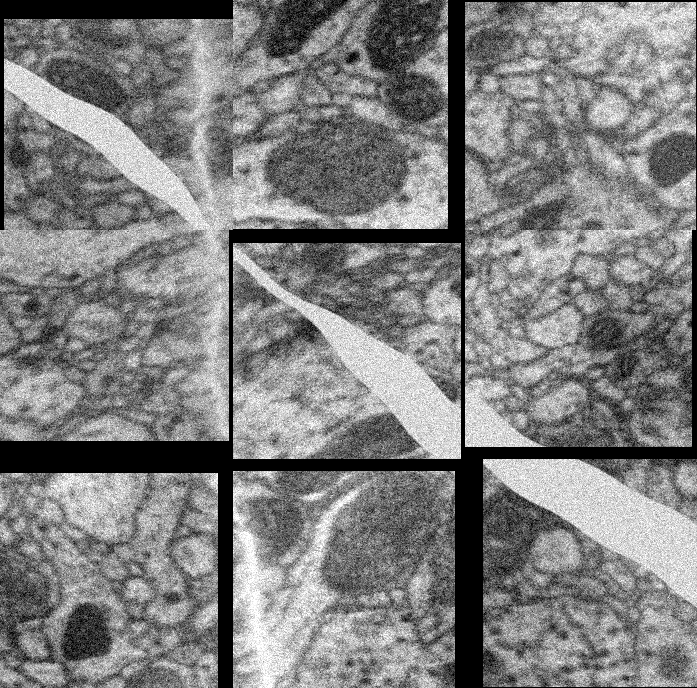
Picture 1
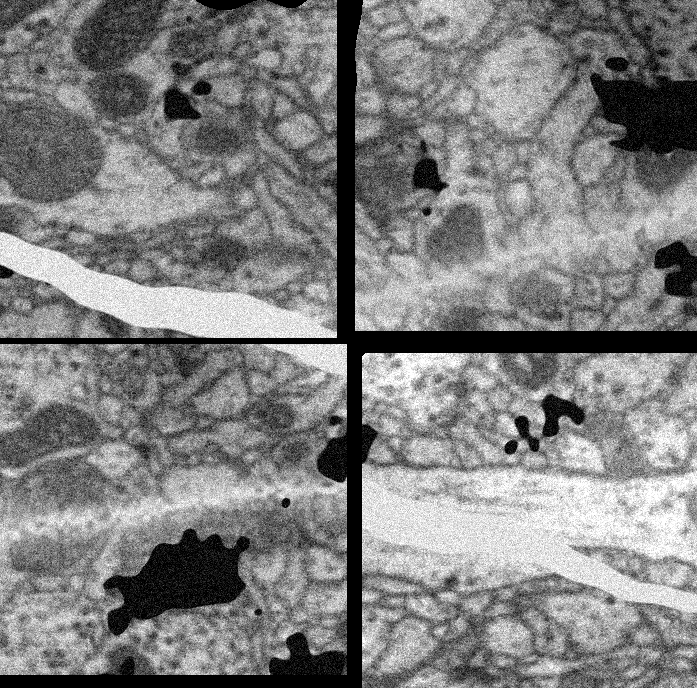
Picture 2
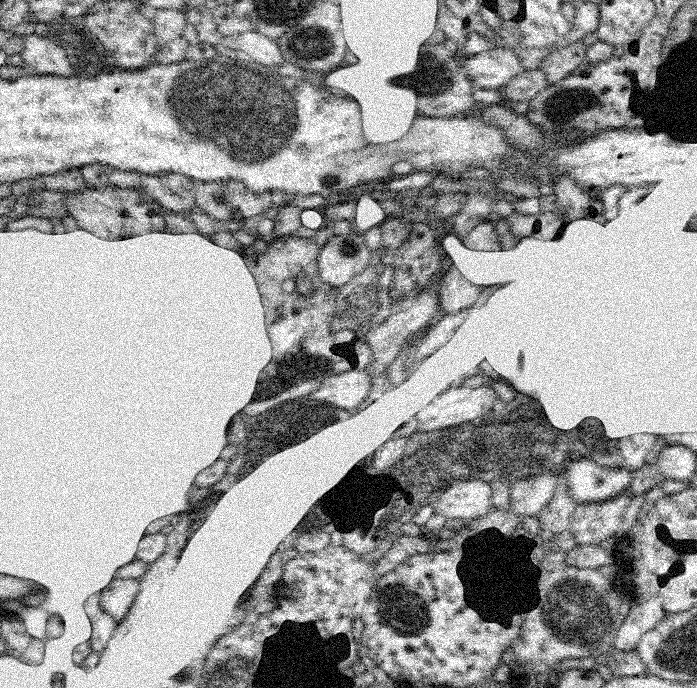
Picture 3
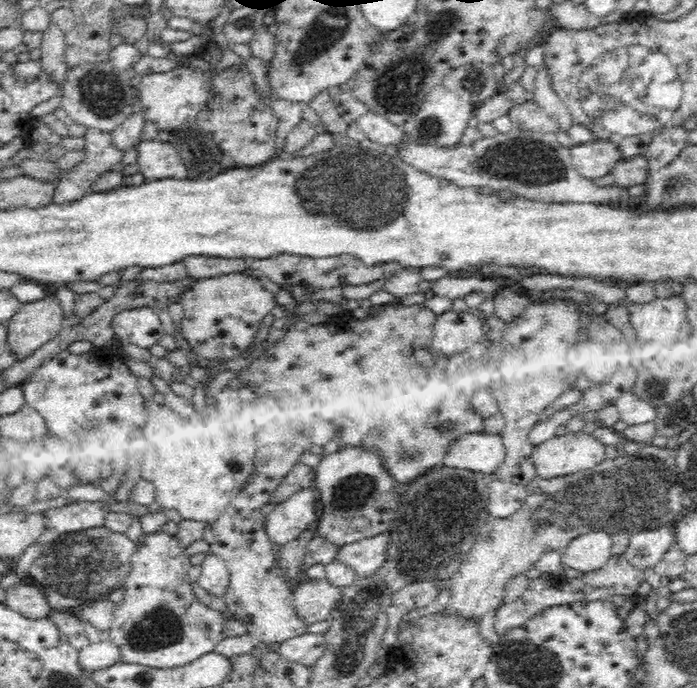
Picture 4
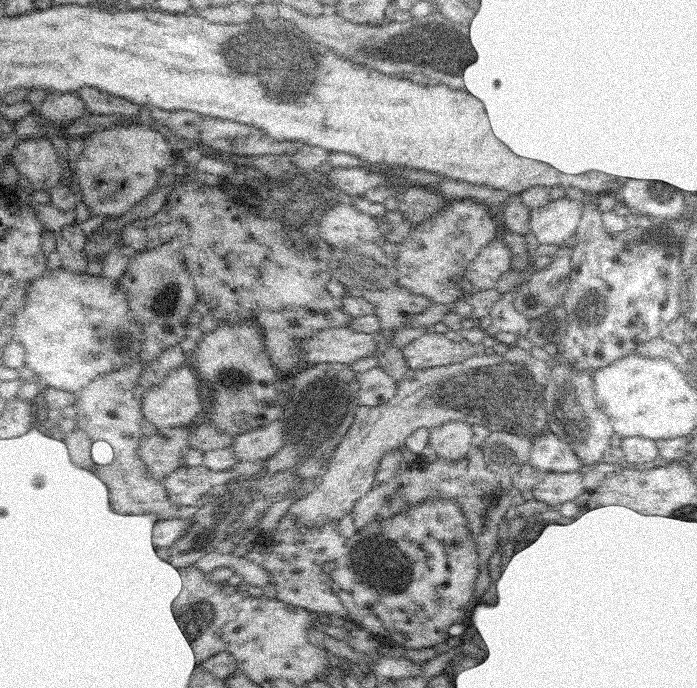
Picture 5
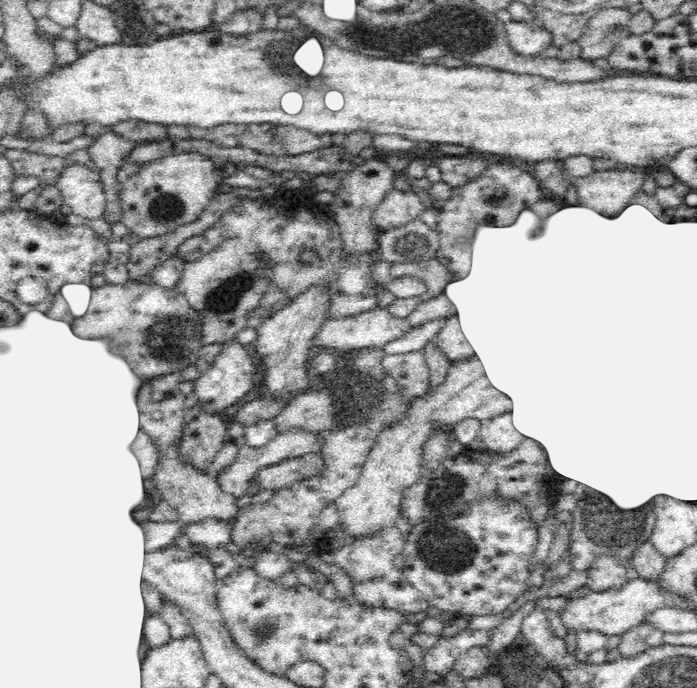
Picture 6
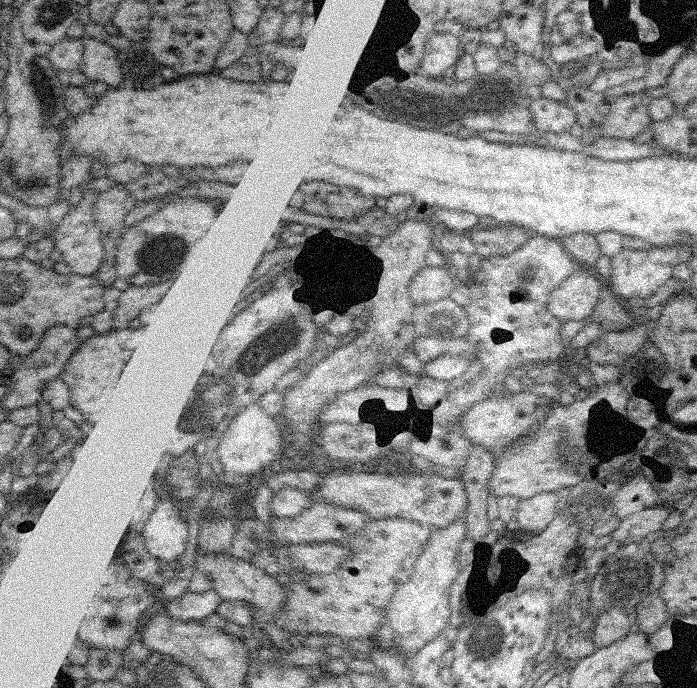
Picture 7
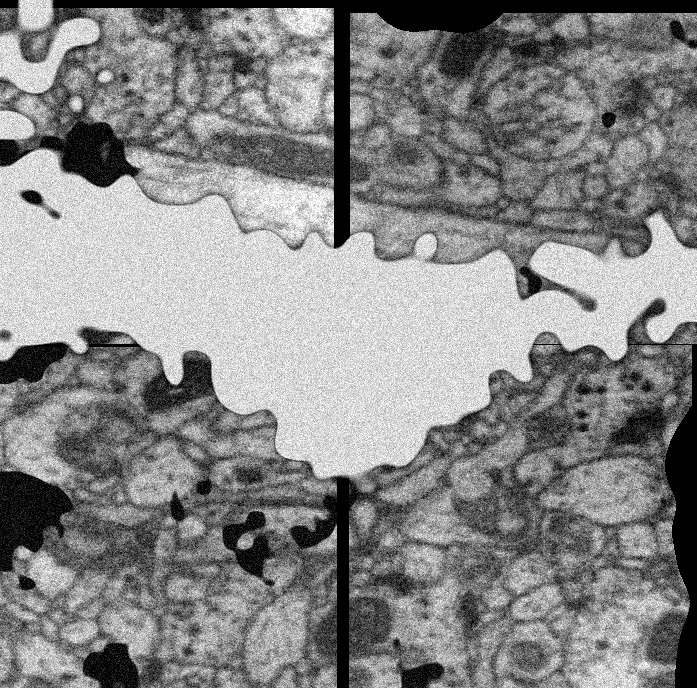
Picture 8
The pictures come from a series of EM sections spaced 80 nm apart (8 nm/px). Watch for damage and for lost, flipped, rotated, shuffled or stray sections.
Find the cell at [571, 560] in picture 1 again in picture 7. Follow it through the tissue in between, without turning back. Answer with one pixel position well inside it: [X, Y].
[537, 513]

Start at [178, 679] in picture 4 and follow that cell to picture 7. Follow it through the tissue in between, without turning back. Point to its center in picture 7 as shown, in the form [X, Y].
[194, 606]

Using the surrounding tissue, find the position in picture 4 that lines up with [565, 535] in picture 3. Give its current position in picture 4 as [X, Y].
[681, 576]

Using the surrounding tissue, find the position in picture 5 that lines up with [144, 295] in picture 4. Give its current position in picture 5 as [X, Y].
[41, 128]

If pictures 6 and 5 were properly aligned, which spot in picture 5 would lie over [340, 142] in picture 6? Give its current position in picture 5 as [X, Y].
[300, 148]

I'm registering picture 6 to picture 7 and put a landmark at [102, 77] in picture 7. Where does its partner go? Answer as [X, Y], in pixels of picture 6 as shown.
[97, 33]

